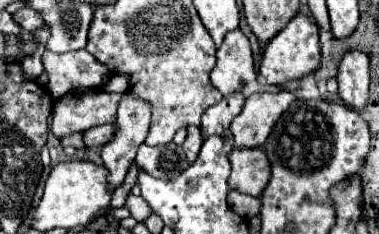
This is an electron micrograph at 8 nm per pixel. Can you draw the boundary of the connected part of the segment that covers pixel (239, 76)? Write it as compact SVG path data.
M241 30L229 32L225 36L221 48L217 50L217 64L211 70L211 84L223 94L243 94L245 98L255 92L278 92L278 86L261 88L257 82L257 74L253 68L253 56L249 48L249 40Z

